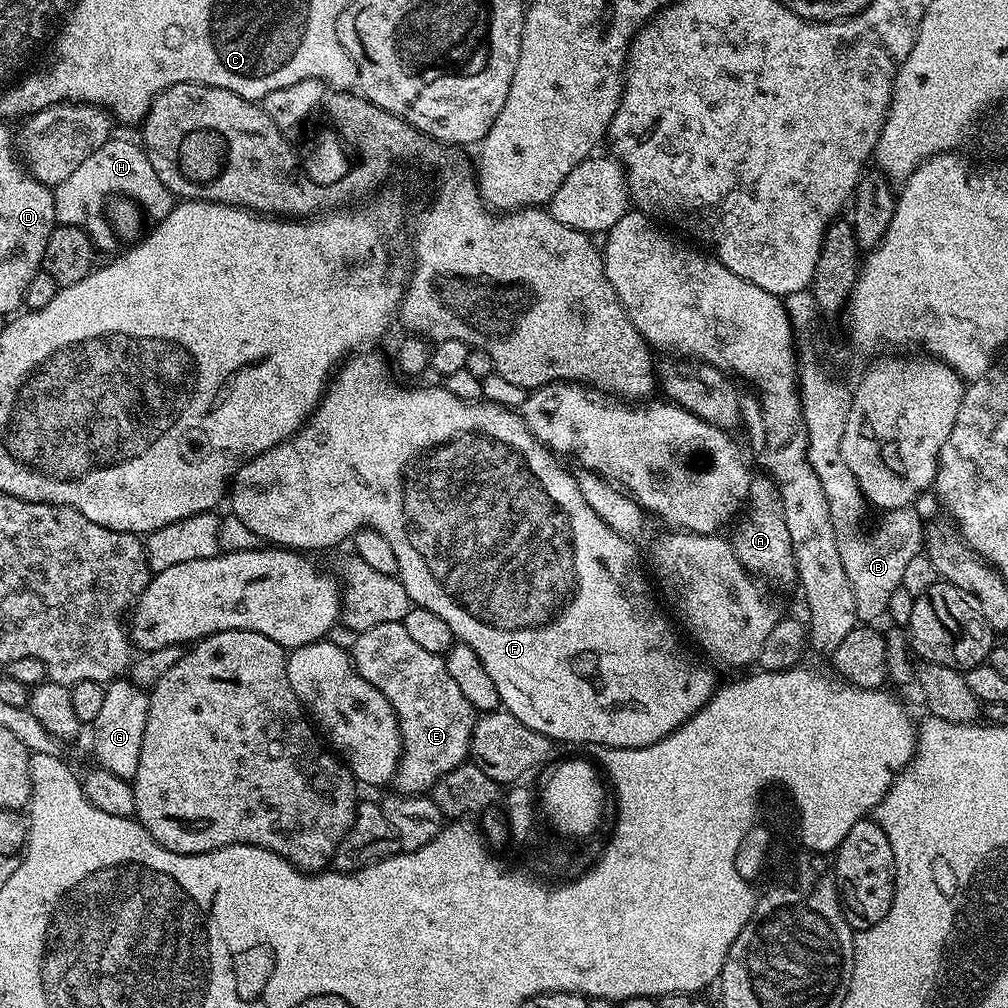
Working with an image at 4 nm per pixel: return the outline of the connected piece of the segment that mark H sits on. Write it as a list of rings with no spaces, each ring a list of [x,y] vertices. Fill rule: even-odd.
[[[110,138],[66,182],[55,185],[54,210],[56,211],[57,224],[78,226],[92,239],[97,249],[104,250],[112,243],[117,243],[118,237],[112,231],[106,215],[106,205],[119,194],[121,197],[135,200],[140,205],[143,215],[159,222],[170,214],[174,206],[172,191],[154,174],[154,166],[150,166],[150,158],[144,153],[143,147],[132,140],[116,140]],[[116,192],[116,193],[115,193]]]

